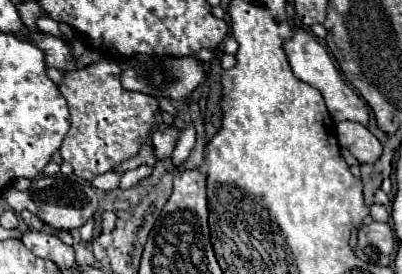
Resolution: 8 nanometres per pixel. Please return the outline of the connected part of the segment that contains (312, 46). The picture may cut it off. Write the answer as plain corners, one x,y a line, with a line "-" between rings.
294,29
294,37
290,41
286,41
284,45
286,53
288,53
288,61
290,61
290,67
294,71
294,75
312,85
314,89
320,91
320,95
324,97
326,101
326,107
328,107
328,113
332,115
332,119
338,123
338,121
358,121
362,123
364,127
368,127
368,121
370,121
370,115
368,115
368,107
366,103
344,83
344,79
340,77
338,69
334,67
330,55
326,53
326,49
310,35
306,33
304,29

